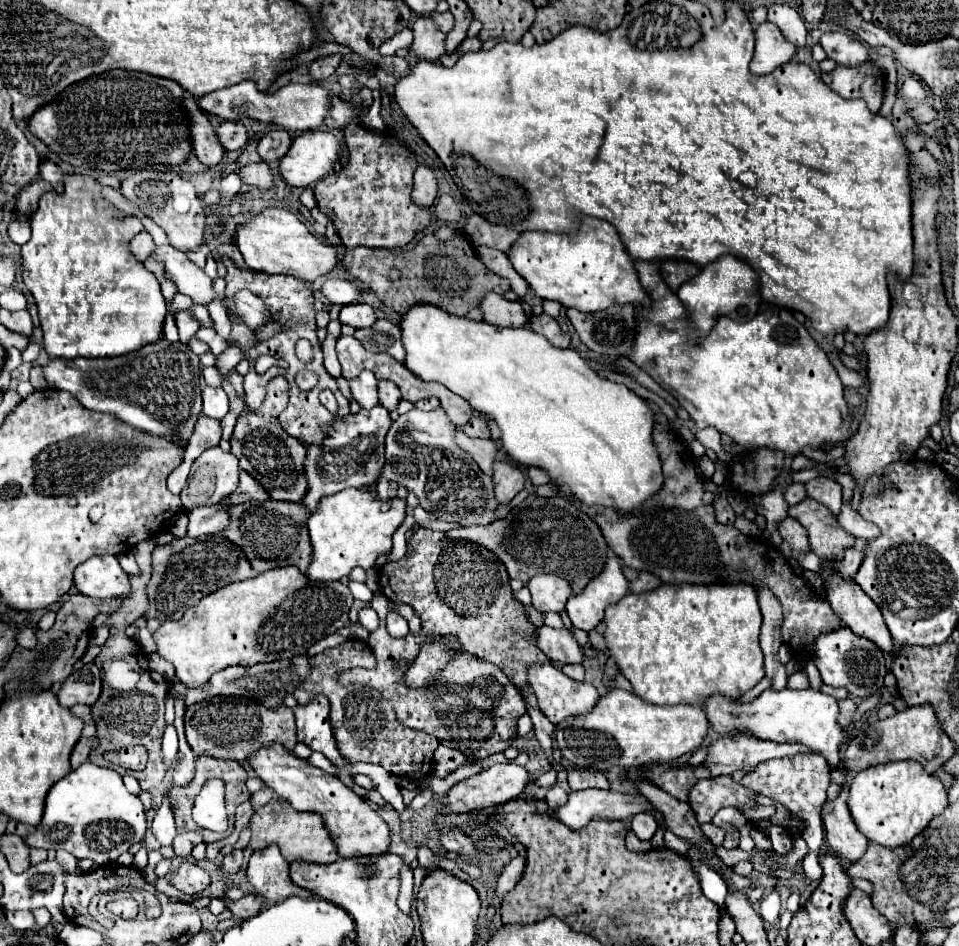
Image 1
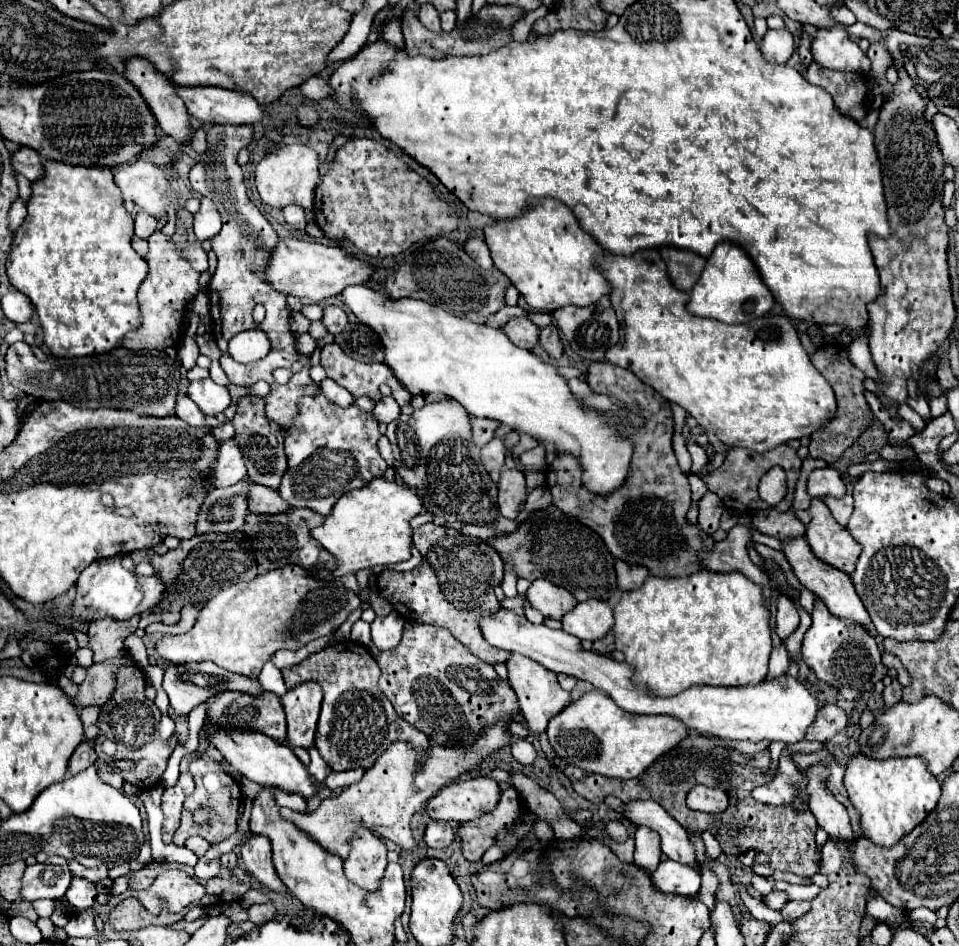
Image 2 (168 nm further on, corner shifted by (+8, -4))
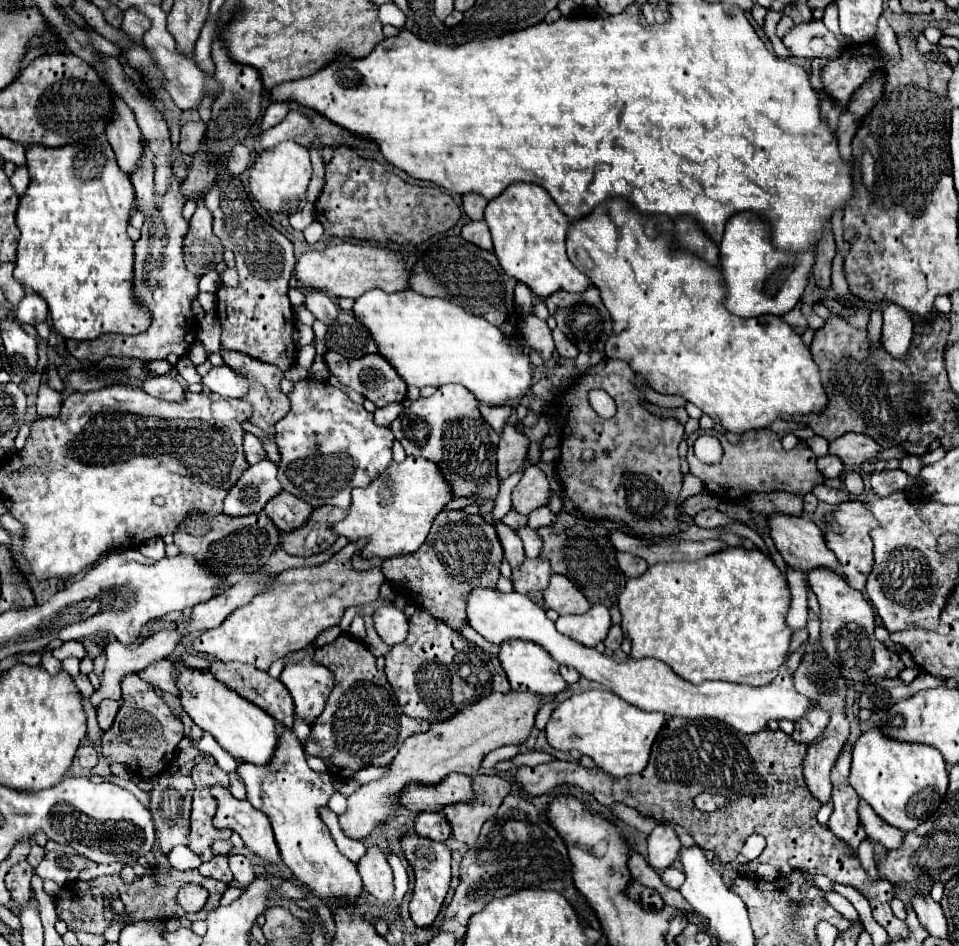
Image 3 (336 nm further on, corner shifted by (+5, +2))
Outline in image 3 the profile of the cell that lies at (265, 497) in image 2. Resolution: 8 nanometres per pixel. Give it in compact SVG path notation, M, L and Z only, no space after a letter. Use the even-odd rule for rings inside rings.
M278 492L274 498L268 500L264 506L264 514L280 528L280 530L292 530L300 528L304 520L310 516L312 506L302 502L300 498L292 496L290 492Z

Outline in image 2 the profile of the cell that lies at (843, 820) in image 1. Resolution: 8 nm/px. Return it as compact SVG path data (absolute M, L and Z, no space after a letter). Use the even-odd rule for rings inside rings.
M811 766L807 772L807 796L809 796L809 808L813 816L817 818L817 824L833 838L839 840L853 840L853 830L849 824L849 814L841 802L835 800L833 794L829 794L829 788L825 786L825 778L829 778L829 770L825 766Z

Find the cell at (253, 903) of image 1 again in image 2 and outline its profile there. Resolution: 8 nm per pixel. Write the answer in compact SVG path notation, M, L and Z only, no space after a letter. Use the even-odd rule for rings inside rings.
M253 904L249 908L249 920L255 924L255 926L263 926L265 922L273 920L275 914L277 914L277 908L273 904Z

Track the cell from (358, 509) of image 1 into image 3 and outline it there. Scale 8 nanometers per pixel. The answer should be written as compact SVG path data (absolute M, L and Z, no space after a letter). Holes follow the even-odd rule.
M408 456L404 462L390 462L388 470L382 472L368 488L354 488L352 490L352 504L348 510L348 516L332 526L332 532L338 536L346 536L350 542L366 540L366 546L360 550L362 558L392 558L392 556L404 556L412 554L420 548L420 544L426 540L432 520L438 516L438 512L452 500L448 484L444 484L444 478L440 476L440 470L436 464L420 458Z

